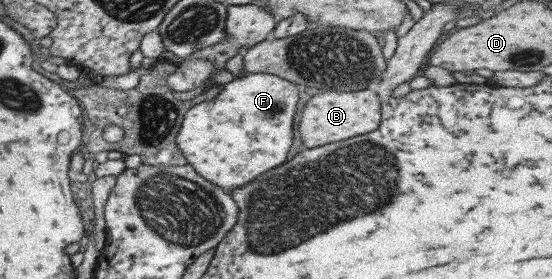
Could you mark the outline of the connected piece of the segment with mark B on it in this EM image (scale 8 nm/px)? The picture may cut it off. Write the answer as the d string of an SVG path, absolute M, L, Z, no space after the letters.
M373 87L352 92L334 91L316 94L304 104L300 112L302 118L298 126L300 130L298 136L302 138L302 144L306 148L314 148L370 133L378 128L380 105L381 99Z

